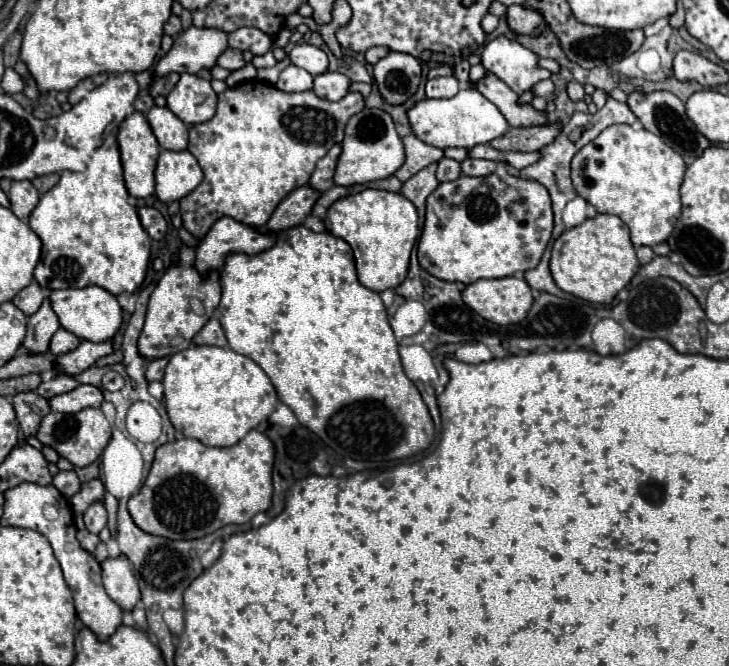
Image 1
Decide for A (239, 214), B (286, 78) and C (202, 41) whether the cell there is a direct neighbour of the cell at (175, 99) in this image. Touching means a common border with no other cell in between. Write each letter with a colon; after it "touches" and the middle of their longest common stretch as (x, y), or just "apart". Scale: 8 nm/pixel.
A: touches (211, 117)
B: apart
C: touches (187, 72)

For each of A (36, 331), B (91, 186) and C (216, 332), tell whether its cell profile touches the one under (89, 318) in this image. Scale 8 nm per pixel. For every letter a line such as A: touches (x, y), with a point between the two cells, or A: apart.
A: touches (54, 310)
B: touches (84, 287)
C: apart

